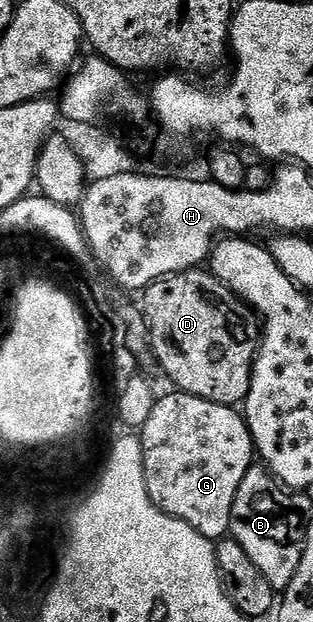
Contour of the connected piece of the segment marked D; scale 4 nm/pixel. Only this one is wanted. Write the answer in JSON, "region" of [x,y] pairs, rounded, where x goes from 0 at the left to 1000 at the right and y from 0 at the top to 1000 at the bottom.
{"region":[[[607,434],[527,444],[460,465],[457,476],[457,506],[482,535],[482,559],[514,577],[550,622],[601,637],[633,637],[690,650],[767,651],[796,630],[808,584],[840,545],[840,523],[808,497],[668,434]]]}

